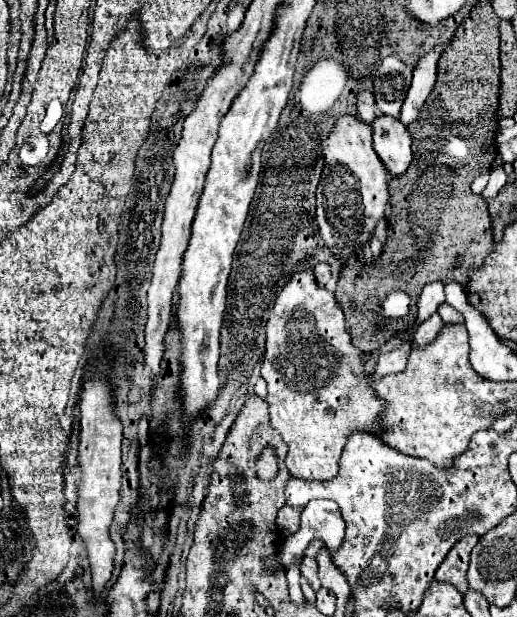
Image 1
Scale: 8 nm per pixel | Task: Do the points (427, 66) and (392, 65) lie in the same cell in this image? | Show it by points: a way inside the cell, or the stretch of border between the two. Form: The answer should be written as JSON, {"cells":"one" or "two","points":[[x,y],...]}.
{"cells":"two","points":[[399,118],[402,105],[404,104],[408,91],[411,87],[411,82],[413,79],[413,68]]}

